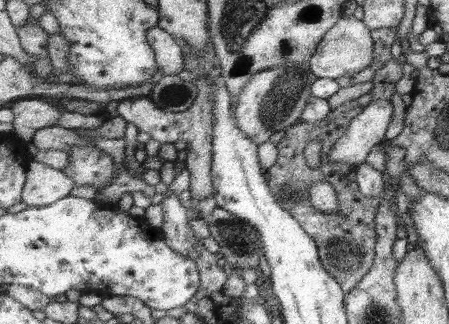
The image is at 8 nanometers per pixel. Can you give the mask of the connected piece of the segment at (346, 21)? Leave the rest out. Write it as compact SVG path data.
M341 16L335 27L325 35L317 52L311 59L311 69L318 78L329 78L335 80L349 73L359 74L363 72L372 62L375 62L375 44L373 43L373 32L365 22L354 18L354 16Z

